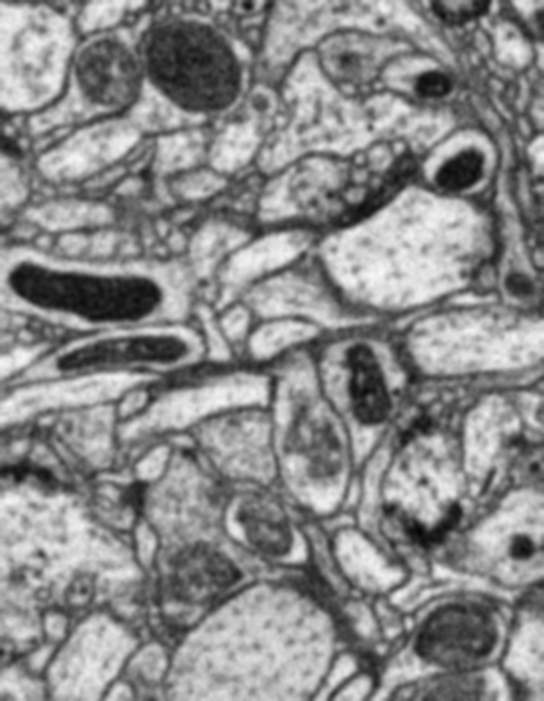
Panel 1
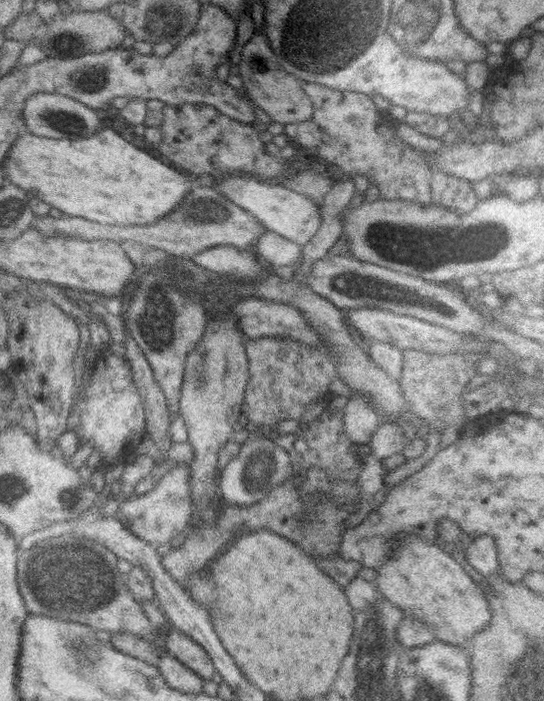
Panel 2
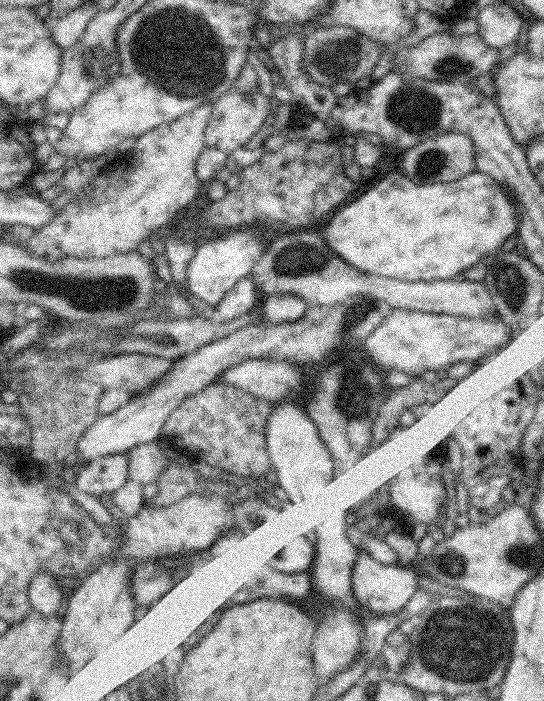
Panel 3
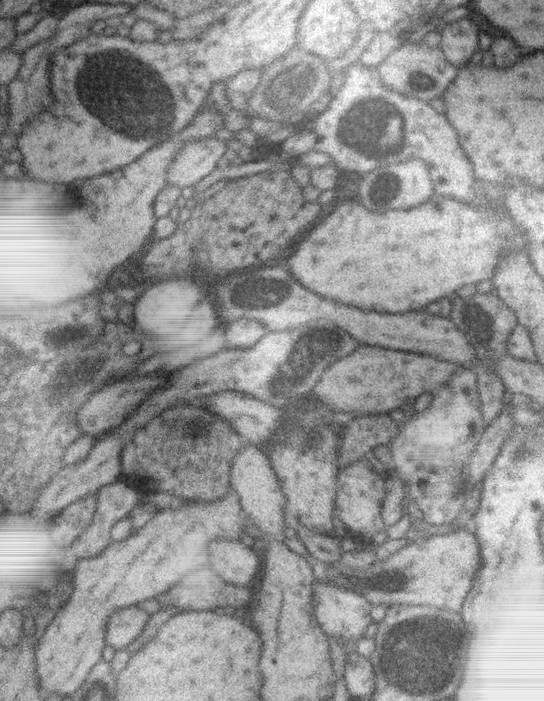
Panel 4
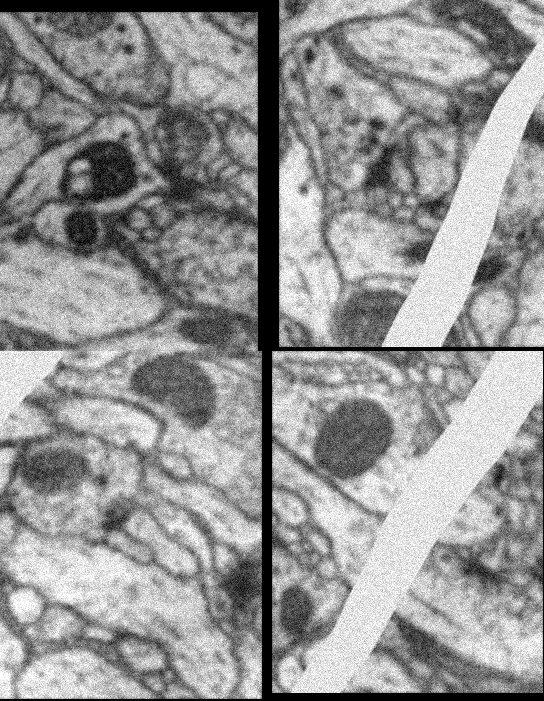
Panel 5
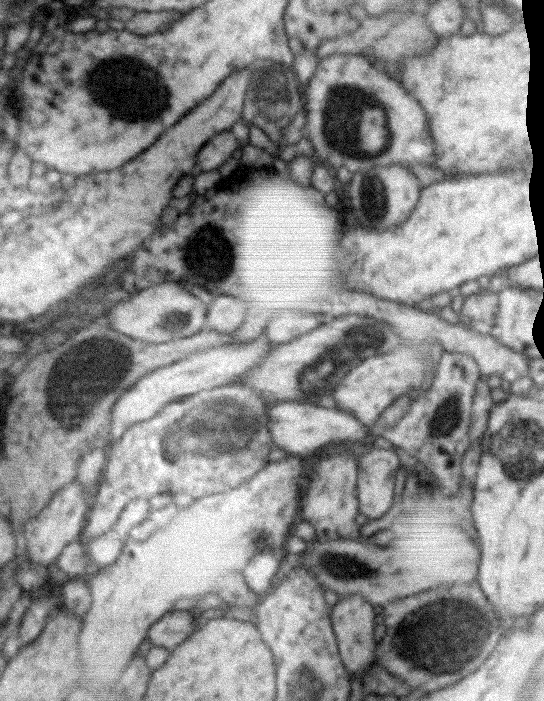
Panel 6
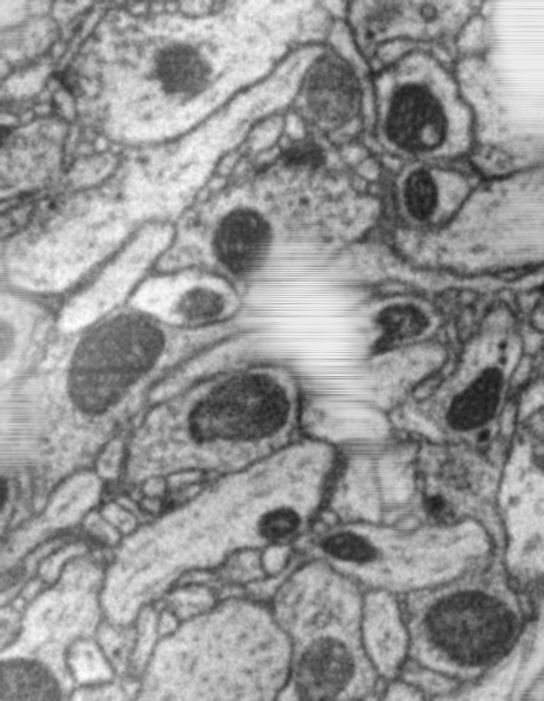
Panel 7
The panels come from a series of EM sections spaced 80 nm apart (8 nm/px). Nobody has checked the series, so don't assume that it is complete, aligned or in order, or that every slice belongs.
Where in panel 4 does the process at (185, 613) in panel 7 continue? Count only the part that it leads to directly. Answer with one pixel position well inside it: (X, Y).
(126, 626)

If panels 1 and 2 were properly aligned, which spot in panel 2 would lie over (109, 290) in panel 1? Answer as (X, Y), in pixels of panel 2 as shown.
(411, 235)

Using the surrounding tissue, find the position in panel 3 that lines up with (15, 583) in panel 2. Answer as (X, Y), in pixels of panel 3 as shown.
(515, 653)

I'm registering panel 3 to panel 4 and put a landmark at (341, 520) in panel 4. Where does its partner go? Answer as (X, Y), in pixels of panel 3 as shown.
(392, 504)

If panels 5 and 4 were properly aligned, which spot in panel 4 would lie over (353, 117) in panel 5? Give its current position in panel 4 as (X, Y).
(426, 453)

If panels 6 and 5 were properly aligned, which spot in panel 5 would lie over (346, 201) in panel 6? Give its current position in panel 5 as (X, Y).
(117, 237)

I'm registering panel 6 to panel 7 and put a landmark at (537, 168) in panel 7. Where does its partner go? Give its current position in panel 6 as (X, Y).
(485, 168)

